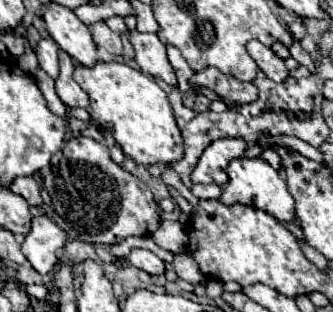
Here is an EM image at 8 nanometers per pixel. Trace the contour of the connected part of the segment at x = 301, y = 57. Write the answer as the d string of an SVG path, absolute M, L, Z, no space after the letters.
M293 42L293 46L291 46L291 56L293 56L299 64L305 64L307 68L315 68L315 62L313 62L311 56L301 48L299 42Z

